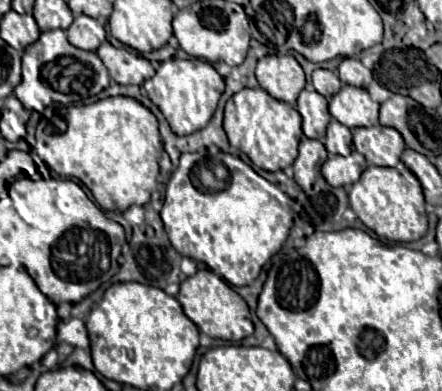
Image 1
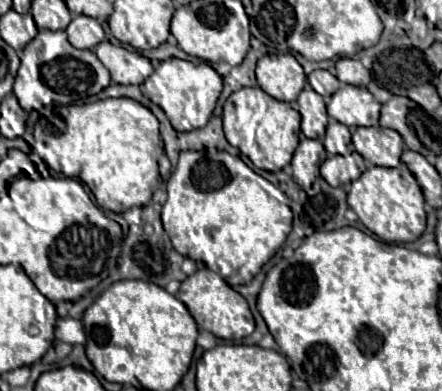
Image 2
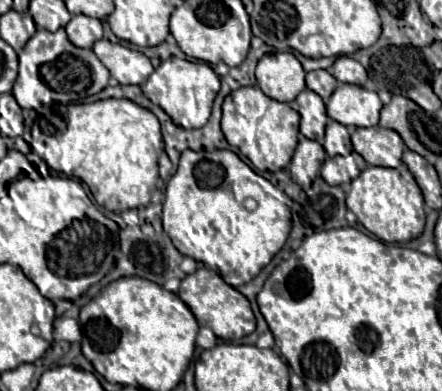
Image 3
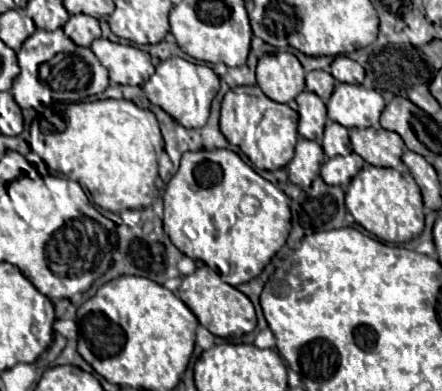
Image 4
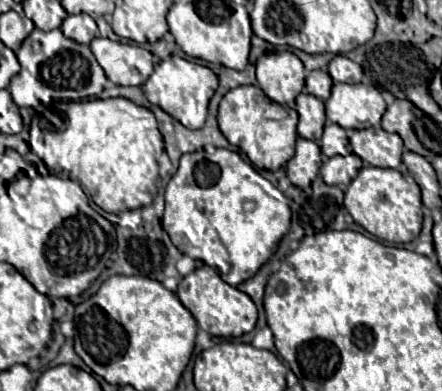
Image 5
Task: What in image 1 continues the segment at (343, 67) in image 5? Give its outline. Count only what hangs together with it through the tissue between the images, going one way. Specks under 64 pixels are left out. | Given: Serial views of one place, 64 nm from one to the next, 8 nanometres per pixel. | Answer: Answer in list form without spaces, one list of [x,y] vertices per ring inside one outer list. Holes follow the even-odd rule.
[[[344,58],[338,66],[338,76],[344,84],[366,88],[372,82],[372,72],[358,58]]]

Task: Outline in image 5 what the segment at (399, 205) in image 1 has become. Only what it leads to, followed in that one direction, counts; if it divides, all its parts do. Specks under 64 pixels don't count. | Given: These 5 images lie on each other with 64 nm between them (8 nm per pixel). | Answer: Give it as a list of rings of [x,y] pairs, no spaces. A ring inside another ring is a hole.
[[[364,166],[350,182],[344,196],[344,206],[356,224],[360,224],[372,236],[392,244],[406,244],[414,240],[422,230],[423,204],[420,187],[410,175],[392,168]]]

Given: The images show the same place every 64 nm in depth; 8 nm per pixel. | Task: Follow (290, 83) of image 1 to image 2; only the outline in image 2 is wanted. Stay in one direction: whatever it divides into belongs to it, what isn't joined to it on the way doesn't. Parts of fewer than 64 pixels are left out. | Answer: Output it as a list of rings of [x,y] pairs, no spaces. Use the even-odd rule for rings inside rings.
[[[266,54],[256,66],[258,86],[276,100],[292,102],[306,84],[306,74],[292,54]]]

